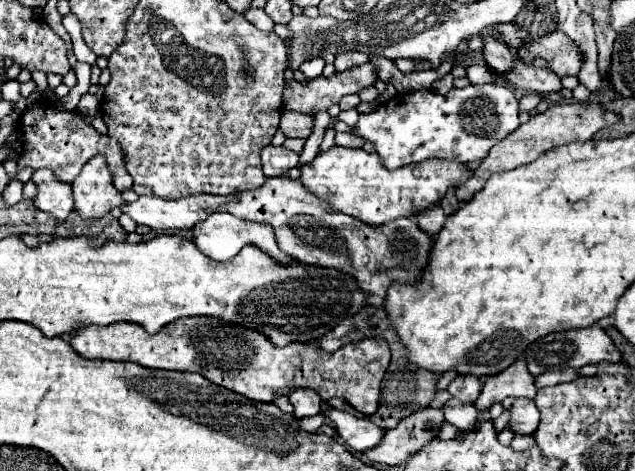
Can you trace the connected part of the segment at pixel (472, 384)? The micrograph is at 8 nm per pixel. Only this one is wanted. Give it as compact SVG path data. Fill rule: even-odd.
M457 376L451 384L449 384L449 392L451 396L459 398L459 400L465 400L465 402L475 402L477 396L481 394L481 388L483 388L483 382L477 378L477 376Z

